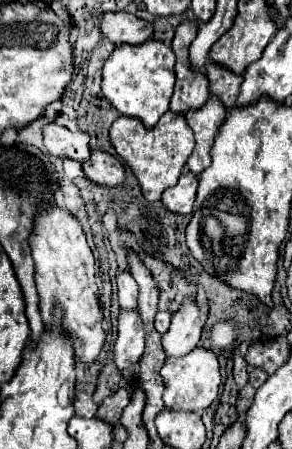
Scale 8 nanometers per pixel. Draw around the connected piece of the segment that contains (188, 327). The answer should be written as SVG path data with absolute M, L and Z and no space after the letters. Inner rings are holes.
M186 297L180 309L172 315L172 325L168 333L162 335L162 347L168 357L182 357L190 353L202 335L208 313L204 313L196 299Z

